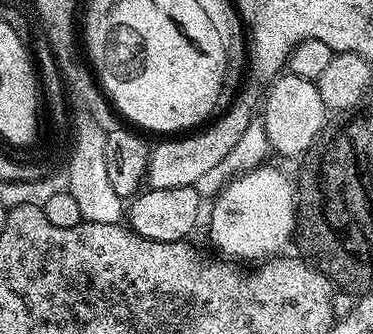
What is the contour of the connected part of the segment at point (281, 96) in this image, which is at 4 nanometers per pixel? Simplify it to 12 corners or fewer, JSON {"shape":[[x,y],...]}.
{"shape":[[281,74],[263,119],[270,149],[308,153],[327,123],[316,83]]}

